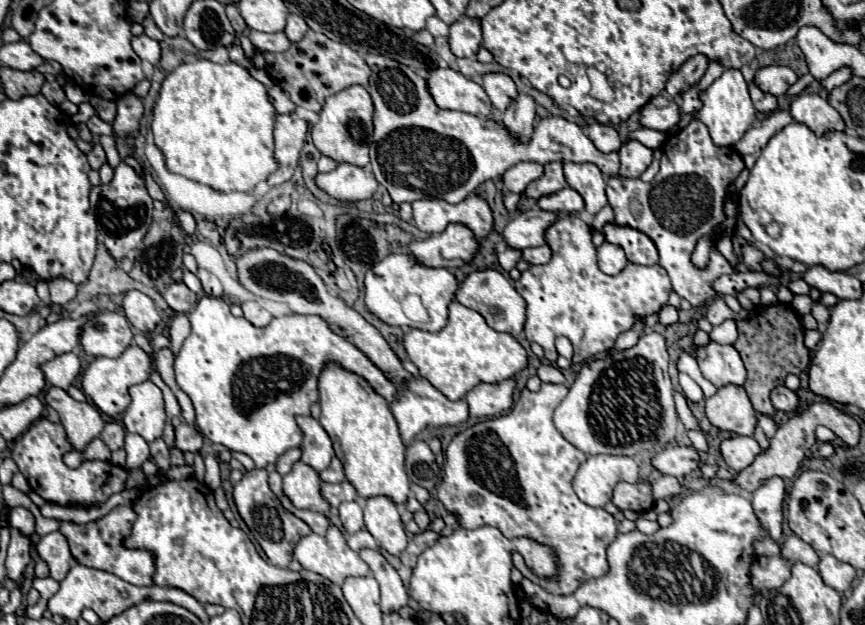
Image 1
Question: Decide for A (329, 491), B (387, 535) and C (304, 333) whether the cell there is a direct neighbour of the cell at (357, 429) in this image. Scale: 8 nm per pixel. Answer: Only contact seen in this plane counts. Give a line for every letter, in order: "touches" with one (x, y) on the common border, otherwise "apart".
A: touches (354, 487)
B: touches (384, 495)
C: touches (351, 372)

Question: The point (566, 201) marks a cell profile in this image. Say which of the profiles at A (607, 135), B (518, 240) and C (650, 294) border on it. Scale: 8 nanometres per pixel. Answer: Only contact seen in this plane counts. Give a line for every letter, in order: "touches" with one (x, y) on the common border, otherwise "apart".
A: apart
B: touches (550, 210)
C: touches (567, 213)

